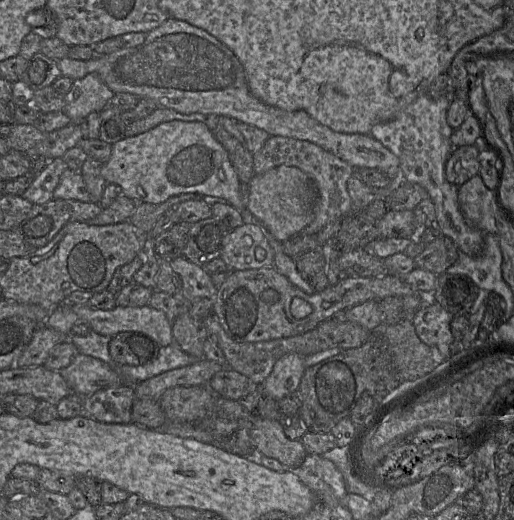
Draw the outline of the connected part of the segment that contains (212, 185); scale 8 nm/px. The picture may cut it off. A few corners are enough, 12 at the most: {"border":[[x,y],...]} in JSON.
{"border":[[173,120],[112,144],[101,175],[137,205],[226,201],[262,228],[274,267],[306,294],[294,258],[246,207],[203,122]]}

